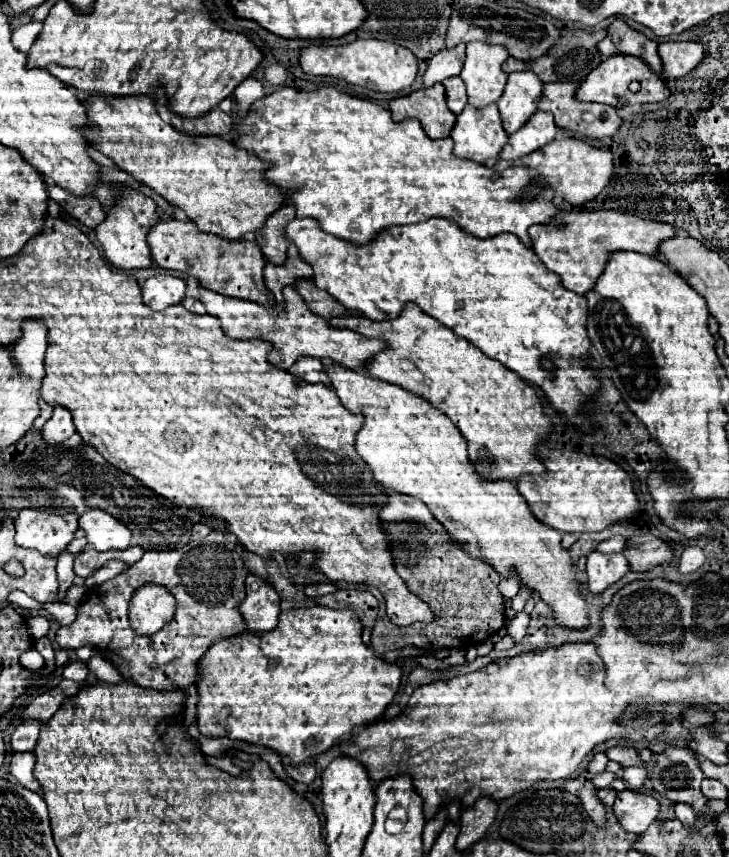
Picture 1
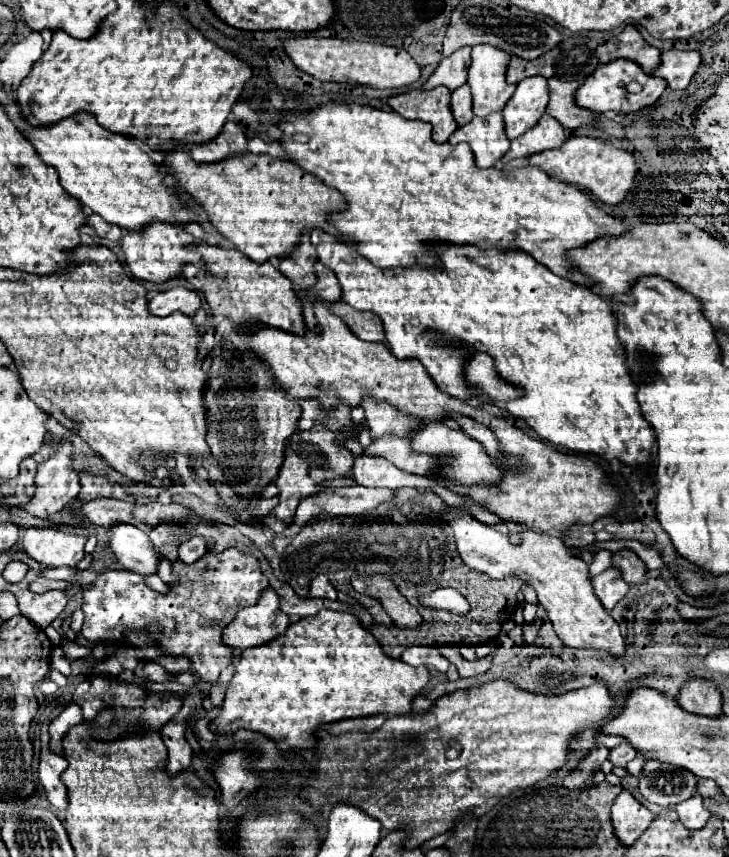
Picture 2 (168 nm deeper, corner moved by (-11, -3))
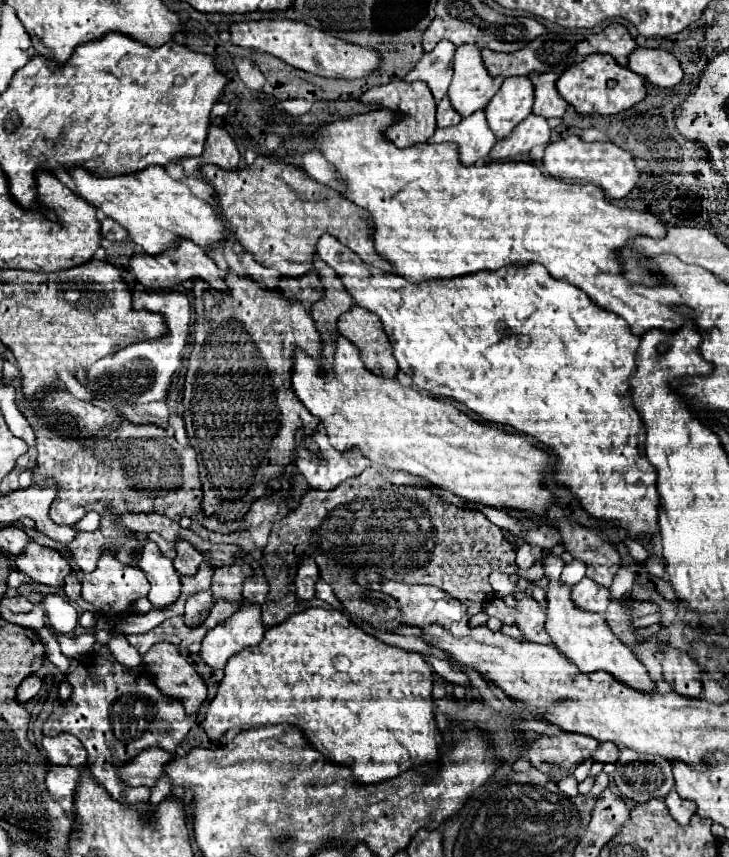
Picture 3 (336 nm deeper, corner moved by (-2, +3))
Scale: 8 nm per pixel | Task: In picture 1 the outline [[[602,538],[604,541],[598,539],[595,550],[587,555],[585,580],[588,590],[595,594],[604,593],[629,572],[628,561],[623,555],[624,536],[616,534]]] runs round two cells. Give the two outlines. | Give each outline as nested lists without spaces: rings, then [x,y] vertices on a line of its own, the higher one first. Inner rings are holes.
[[[614,535],[609,537],[602,537],[604,541],[598,539],[595,551],[604,554],[623,553],[625,549],[624,536]]]
[[[594,550],[587,557],[585,580],[592,593],[604,593],[629,572],[628,561],[623,553],[604,554]]]

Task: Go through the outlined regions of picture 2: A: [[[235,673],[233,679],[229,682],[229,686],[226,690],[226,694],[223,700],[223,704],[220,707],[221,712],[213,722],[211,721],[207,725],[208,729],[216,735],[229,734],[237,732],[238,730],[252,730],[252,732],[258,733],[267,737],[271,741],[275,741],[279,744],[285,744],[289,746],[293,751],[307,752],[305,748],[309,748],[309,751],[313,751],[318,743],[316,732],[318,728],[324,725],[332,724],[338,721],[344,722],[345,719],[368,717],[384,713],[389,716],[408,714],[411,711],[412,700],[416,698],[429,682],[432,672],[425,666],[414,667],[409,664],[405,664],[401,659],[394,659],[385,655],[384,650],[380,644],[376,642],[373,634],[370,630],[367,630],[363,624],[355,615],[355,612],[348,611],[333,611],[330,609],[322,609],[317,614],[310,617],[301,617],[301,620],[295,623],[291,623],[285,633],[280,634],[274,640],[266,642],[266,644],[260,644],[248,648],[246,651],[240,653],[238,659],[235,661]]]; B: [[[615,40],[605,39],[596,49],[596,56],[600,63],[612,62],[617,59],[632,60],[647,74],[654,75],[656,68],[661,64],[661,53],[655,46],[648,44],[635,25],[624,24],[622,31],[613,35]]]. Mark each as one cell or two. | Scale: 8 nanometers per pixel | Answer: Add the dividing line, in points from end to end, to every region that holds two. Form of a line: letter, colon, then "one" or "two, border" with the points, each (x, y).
A: one
B: one

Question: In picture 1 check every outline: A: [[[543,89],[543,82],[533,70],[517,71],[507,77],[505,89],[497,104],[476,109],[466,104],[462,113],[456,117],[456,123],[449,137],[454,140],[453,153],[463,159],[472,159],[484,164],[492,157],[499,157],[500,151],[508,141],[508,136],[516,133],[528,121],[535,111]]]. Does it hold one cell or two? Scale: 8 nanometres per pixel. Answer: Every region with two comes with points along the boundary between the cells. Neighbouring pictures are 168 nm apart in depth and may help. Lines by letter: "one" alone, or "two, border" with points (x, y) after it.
A: two, border (497, 104), (501, 126), (508, 135)

